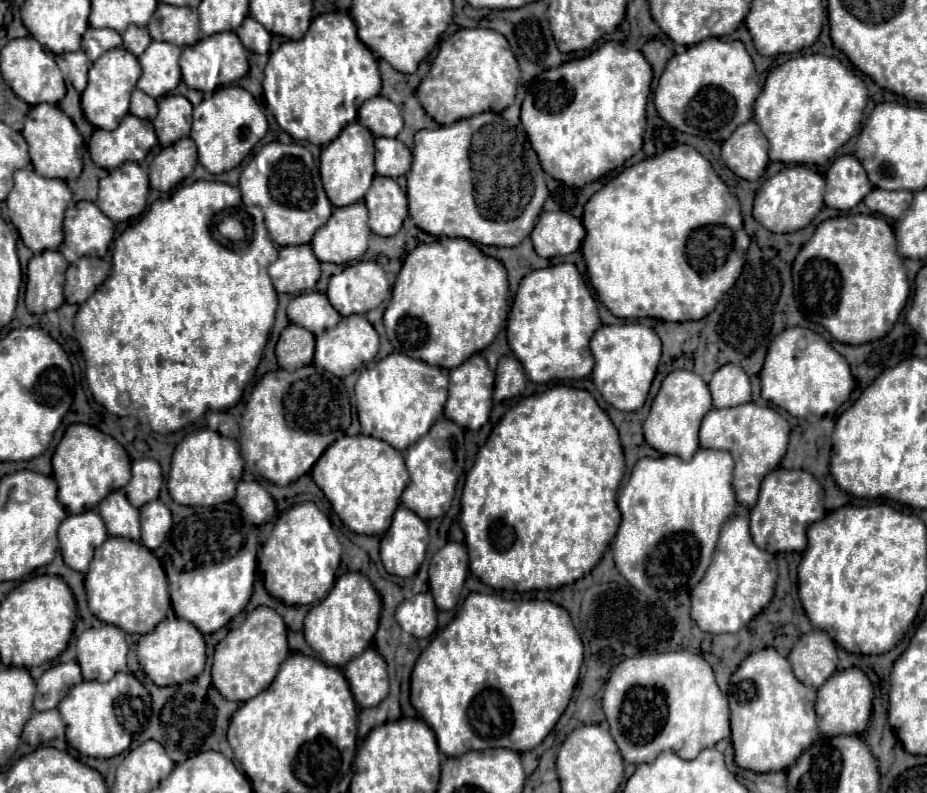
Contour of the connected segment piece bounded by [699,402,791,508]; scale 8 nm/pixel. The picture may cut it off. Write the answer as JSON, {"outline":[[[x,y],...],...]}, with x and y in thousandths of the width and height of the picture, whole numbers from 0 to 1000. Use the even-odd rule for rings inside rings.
{"outline":[[[808,507],[795,515],[765,517],[756,532],[754,555],[756,555],[756,565],[776,565],[791,573],[793,580],[791,615],[795,620],[795,633],[812,641],[825,598],[838,590],[843,578],[847,575],[851,545],[853,540],[840,520],[836,520],[830,512],[817,512],[814,507]]]}

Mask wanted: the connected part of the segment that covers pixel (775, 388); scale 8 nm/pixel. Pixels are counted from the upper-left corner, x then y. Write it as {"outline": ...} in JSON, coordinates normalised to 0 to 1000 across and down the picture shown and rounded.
{"outline":[[[864,411],[847,414],[836,424],[836,429],[827,439],[819,477],[821,499],[847,515],[853,525],[860,527],[903,520],[905,512],[916,504],[922,489],[922,479],[912,449],[907,449],[883,419]]]}

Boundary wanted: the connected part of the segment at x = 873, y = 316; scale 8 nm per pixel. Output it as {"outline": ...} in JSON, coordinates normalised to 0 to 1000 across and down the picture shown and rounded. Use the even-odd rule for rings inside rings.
{"outline":[[[903,272],[886,280],[875,298],[875,303],[864,313],[855,330],[855,356],[858,356],[858,378],[864,393],[879,409],[892,414],[892,419],[912,434],[933,434],[948,429],[959,419],[970,401],[978,376],[981,356],[974,328],[968,320],[968,308],[961,285],[950,272]]]}

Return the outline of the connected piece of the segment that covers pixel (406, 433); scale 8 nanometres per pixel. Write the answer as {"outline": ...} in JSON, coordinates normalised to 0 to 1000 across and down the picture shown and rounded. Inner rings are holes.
{"outline":[[[420,446],[394,464],[383,484],[383,507],[389,545],[420,557],[428,567],[448,560],[478,525],[484,489],[484,467],[465,462],[437,446]]]}

